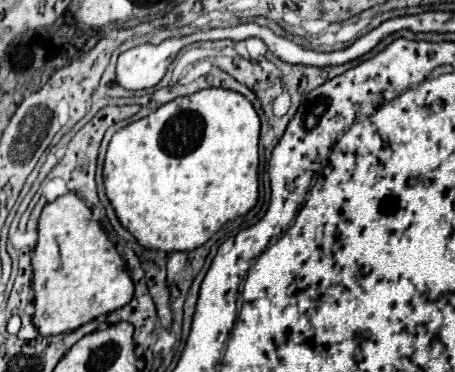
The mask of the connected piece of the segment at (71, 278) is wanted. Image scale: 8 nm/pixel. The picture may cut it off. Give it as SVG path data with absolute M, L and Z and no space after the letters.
M74 192L44 206L38 222L38 244L32 254L32 272L36 308L32 322L42 336L72 332L100 314L122 308L134 296L126 262L92 218L90 208Z

